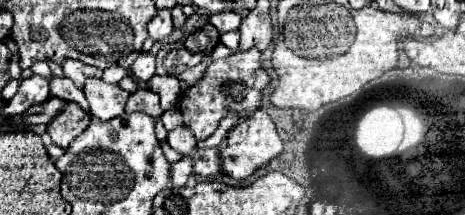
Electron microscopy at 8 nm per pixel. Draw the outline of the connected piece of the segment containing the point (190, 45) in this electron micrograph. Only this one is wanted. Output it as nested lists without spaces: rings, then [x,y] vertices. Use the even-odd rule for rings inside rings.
[[[208,23],[202,31],[188,35],[184,47],[186,47],[190,53],[206,53],[206,55],[210,55],[212,49],[214,49],[218,43],[220,43],[220,33]]]

